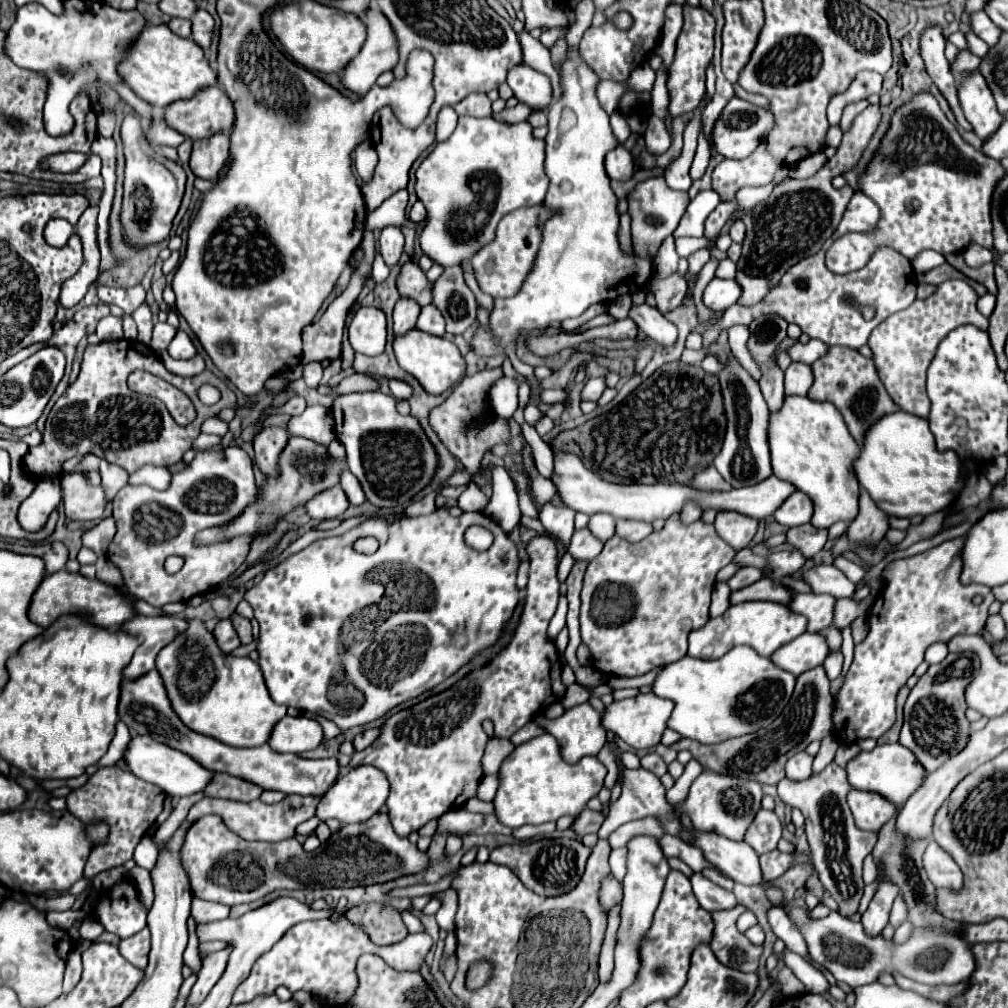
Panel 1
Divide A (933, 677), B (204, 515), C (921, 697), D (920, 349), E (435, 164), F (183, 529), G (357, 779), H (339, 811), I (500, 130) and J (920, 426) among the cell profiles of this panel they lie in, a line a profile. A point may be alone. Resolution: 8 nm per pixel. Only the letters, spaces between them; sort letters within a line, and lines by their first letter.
A C
B F
D
E I
G H
J

